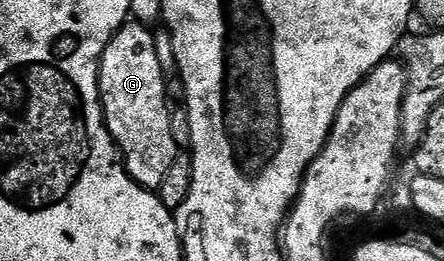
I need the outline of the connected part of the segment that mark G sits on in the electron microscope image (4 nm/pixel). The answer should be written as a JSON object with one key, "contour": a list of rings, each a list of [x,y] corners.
{"contour":[[[126,21],[113,34],[101,58],[101,112],[105,115],[105,127],[123,156],[125,170],[139,186],[150,189],[163,185],[179,154],[171,135],[171,103],[166,96],[166,84],[154,32],[146,24]]]}

